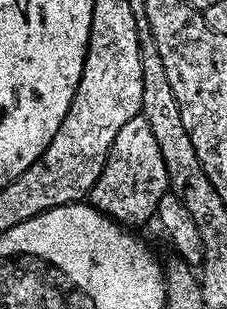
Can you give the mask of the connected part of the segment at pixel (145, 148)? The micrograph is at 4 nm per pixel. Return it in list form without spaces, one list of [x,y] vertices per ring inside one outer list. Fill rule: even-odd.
[[[138,114],[126,121],[122,129],[118,129],[118,137],[114,137],[114,145],[110,145],[106,165],[86,199],[103,215],[108,215],[129,229],[136,229],[139,223],[155,216],[158,201],[162,201],[162,197],[169,191],[166,161],[162,161],[158,140],[154,138],[154,132],[150,130],[143,114]]]

